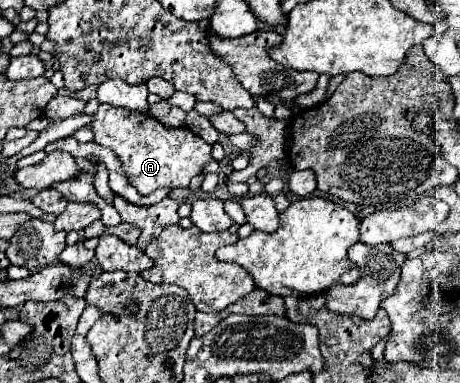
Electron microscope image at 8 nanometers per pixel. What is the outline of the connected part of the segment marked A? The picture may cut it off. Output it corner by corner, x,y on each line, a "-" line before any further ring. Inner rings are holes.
101,104
93,114
91,128
95,130
95,140
99,146
113,150
129,176
129,182
139,194
147,196
157,188
187,188
189,180
201,174
203,166
211,160
211,144
201,136
193,134
187,126
165,128
153,116
143,112
133,112
127,108
117,108
111,104

